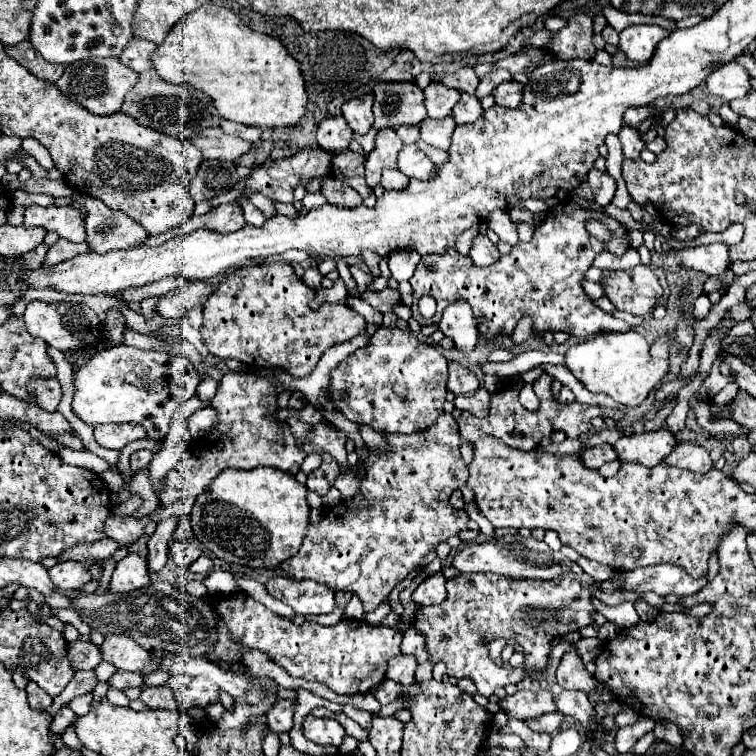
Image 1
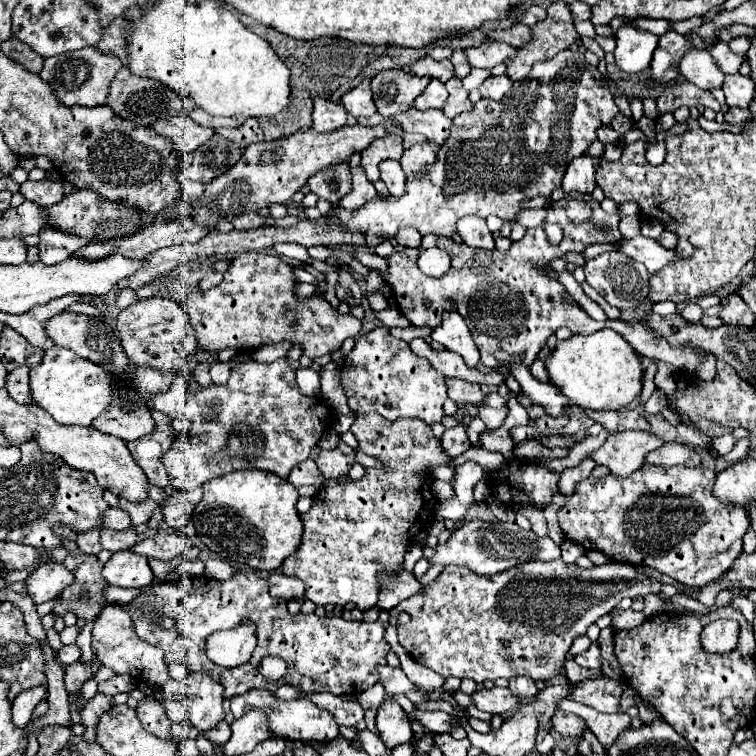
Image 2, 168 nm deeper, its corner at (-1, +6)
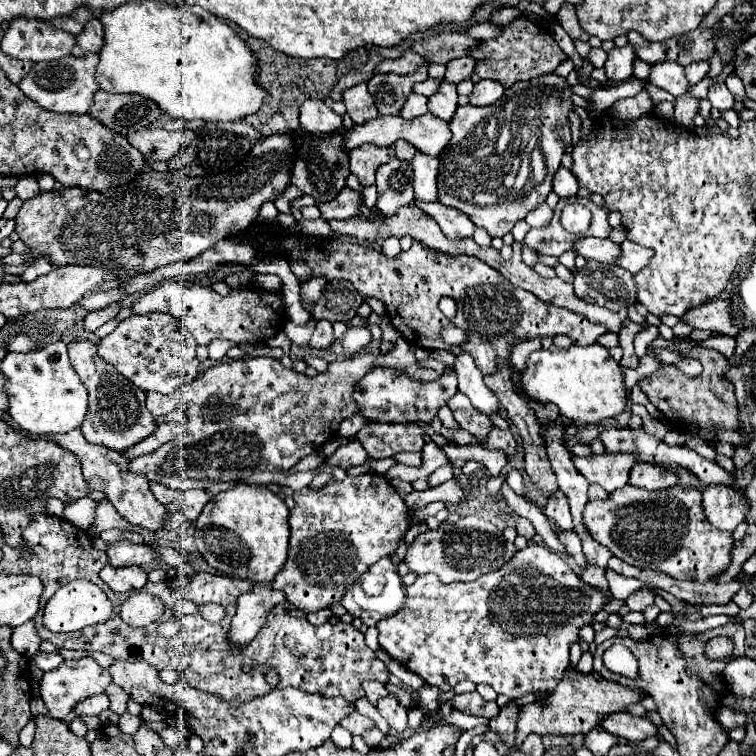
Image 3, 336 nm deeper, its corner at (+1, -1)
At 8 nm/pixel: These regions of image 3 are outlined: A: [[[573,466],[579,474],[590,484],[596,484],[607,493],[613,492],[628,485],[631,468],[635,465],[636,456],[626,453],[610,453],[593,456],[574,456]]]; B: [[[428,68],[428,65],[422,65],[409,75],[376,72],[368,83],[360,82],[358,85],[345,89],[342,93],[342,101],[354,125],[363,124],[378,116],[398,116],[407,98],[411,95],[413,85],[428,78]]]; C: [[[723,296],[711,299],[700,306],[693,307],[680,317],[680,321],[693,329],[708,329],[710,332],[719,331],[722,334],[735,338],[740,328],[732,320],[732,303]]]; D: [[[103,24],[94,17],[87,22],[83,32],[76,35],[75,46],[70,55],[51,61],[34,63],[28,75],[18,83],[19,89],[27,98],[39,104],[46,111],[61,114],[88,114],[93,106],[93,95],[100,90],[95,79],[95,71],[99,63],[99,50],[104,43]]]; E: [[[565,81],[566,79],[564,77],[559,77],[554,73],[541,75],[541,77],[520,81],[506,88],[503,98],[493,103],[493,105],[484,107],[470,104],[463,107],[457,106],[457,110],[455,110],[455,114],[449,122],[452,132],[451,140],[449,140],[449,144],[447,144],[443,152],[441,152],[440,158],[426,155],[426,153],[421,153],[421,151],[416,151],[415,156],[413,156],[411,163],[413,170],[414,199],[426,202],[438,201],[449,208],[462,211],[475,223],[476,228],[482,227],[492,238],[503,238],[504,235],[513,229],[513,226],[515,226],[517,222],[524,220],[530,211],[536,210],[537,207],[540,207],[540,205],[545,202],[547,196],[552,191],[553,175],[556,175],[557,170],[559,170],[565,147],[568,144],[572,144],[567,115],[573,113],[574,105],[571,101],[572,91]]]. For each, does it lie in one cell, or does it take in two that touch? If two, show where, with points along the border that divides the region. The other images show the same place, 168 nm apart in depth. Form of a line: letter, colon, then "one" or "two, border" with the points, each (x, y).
A: one
B: two, border (367, 83), (368, 92), (374, 101), (378, 115)
C: one
D: two, border (70, 54), (74, 56), (92, 52), (97, 54)
E: two, border (440, 158), (437, 173), (438, 200)

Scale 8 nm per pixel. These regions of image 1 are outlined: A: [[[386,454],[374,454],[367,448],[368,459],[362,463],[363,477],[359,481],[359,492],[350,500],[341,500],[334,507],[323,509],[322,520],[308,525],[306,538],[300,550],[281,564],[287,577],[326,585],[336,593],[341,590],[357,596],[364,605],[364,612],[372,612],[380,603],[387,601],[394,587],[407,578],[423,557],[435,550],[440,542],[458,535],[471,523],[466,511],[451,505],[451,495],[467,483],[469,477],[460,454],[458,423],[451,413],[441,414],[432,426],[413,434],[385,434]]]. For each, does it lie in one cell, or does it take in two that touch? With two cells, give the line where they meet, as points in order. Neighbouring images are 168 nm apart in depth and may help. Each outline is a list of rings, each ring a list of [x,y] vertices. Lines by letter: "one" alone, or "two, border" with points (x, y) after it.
A: one

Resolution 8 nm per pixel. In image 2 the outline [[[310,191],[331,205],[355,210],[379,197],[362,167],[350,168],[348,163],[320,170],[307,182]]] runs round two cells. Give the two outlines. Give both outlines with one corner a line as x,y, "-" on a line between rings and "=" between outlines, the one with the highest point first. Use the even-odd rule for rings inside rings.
348,163
332,165
309,178
307,186
319,199
338,205
352,191
352,174
=
362,167
352,168
350,173
352,174
352,191
338,202
339,207
355,210
379,197
373,183
364,175

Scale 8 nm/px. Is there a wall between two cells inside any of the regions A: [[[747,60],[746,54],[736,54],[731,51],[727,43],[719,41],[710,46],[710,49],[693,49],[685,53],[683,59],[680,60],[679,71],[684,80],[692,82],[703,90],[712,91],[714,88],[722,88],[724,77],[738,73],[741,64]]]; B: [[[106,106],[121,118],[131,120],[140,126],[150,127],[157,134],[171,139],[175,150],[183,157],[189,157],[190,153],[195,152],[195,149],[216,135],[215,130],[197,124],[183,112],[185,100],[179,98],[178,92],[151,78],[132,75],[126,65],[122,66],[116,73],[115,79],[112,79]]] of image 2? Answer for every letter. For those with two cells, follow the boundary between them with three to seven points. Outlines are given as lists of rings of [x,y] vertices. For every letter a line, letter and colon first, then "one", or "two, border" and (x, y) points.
A: two, border (710, 49), (710, 54), (718, 67), (726, 74)
B: two, border (183, 113), (173, 116), (162, 116), (150, 127)

